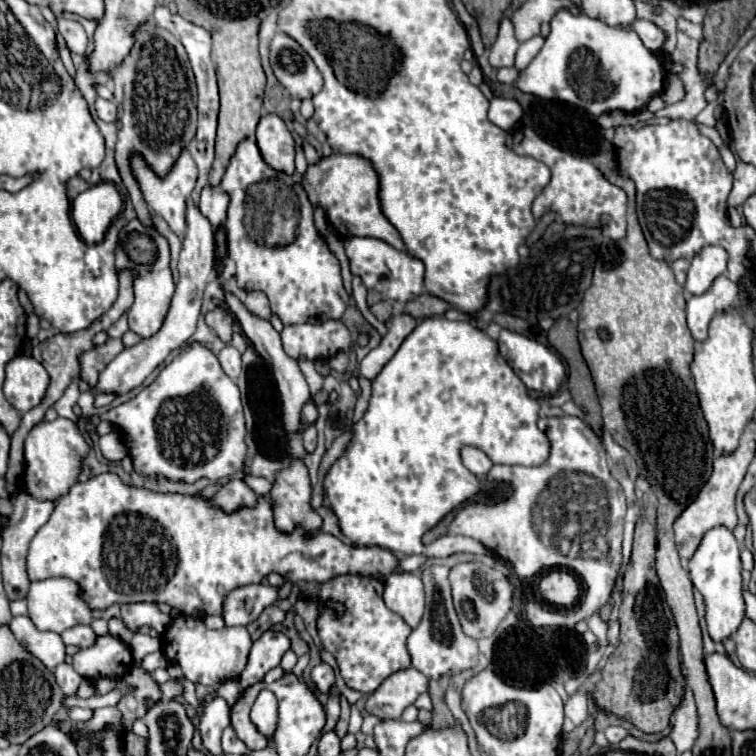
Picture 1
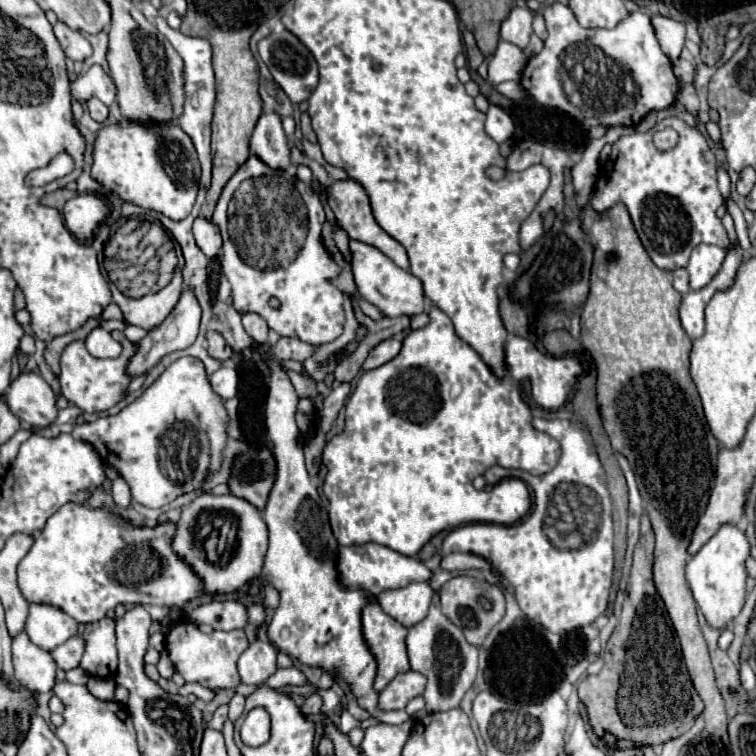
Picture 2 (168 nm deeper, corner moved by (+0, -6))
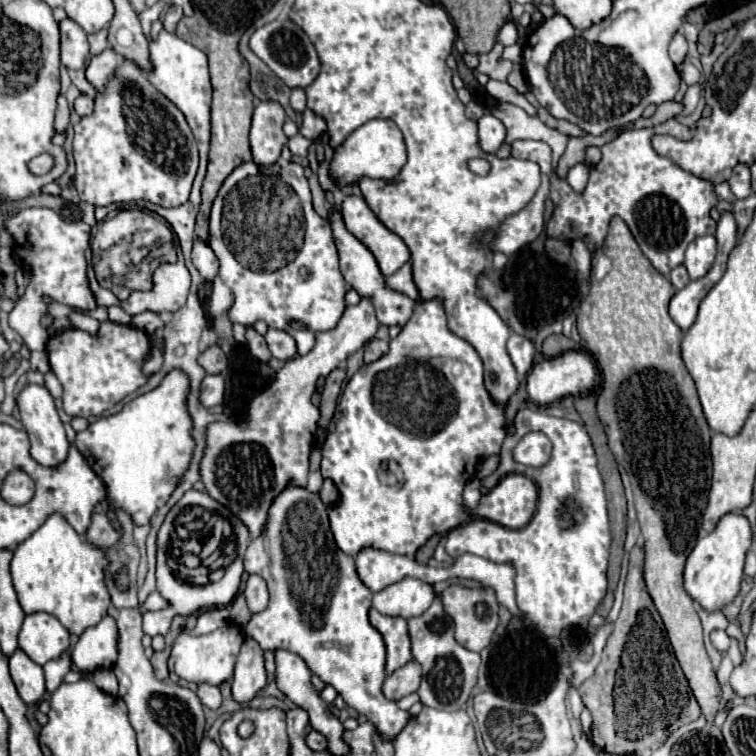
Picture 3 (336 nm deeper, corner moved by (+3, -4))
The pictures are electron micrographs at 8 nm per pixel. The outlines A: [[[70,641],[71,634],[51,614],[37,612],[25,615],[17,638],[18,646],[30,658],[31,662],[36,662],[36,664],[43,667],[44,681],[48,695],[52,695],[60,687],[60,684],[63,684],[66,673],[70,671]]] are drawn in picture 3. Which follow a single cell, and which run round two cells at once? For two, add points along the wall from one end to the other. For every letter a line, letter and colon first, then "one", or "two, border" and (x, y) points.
A: two, border (69, 653), (65, 652), (60, 657), (48, 661), (42, 666)

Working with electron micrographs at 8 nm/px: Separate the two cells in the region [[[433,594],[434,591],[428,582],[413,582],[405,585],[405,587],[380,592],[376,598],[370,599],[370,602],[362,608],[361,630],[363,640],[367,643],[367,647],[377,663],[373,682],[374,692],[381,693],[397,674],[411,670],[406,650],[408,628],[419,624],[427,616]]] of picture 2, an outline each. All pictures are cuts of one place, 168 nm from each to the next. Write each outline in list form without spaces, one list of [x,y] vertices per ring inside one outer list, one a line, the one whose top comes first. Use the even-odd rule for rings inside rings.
[[[413,582],[405,587],[384,590],[375,599],[385,614],[405,628],[412,628],[427,616],[433,594],[428,582]]]
[[[372,598],[370,602],[362,608],[361,630],[363,640],[367,643],[367,647],[371,654],[373,654],[373,658],[375,658],[377,663],[373,690],[376,693],[381,693],[397,674],[409,672],[409,670],[411,670],[406,650],[408,628],[405,628],[405,626],[399,624],[397,620],[385,614],[379,602],[377,602],[377,599]]]

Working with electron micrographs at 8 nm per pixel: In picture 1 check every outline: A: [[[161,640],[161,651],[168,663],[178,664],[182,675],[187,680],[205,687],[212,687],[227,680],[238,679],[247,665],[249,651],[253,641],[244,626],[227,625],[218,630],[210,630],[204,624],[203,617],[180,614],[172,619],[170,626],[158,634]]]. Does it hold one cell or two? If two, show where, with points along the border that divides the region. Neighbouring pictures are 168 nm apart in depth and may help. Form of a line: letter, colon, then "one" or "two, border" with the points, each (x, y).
A: one

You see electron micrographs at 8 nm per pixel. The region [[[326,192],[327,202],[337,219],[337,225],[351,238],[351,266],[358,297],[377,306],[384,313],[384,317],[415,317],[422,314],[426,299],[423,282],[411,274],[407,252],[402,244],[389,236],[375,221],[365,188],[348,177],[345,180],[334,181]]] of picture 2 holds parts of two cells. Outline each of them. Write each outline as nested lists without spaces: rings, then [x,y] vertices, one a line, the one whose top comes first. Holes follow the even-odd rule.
[[[350,177],[345,180],[336,180],[327,188],[326,192],[327,202],[329,206],[331,206],[330,208],[337,219],[337,225],[349,234],[350,240],[357,240],[358,242],[375,246],[380,252],[383,252],[383,254],[391,258],[399,268],[403,268],[403,270],[410,269],[410,263],[405,248],[377,224],[370,206],[369,195],[359,182],[352,180]]]
[[[351,240],[349,242],[351,251],[352,273],[357,286],[359,298],[371,302],[384,313],[384,317],[395,318],[399,316],[415,317],[425,310],[423,282],[410,270],[399,268],[391,258],[380,252],[375,246]]]

